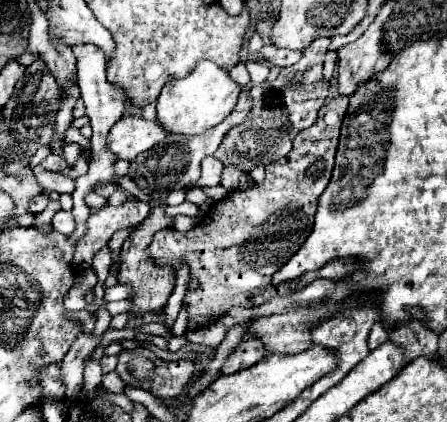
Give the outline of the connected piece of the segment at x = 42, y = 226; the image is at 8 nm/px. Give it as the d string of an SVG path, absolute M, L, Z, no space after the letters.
M49 202L49 206L47 206L41 214L35 216L33 226L35 226L39 232L49 232L49 230L51 230L51 220L53 220L55 212L59 212L59 210L61 210L61 204L59 204L59 202Z

